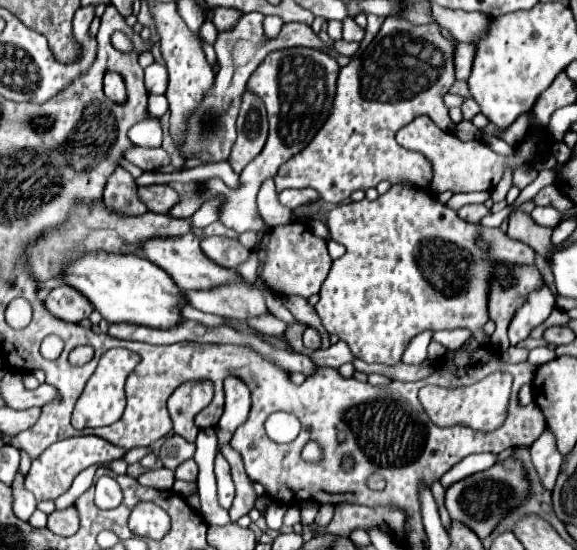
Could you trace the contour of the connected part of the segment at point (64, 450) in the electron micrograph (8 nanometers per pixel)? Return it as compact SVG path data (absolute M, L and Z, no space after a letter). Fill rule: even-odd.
M79 435L79 437L71 437L65 441L53 443L37 459L31 461L31 469L25 475L25 489L31 491L37 501L57 499L71 487L71 483L79 471L83 471L91 465L101 465L111 459L119 459L123 453L125 451L117 449L115 445L109 445L109 441L105 441L97 435Z

